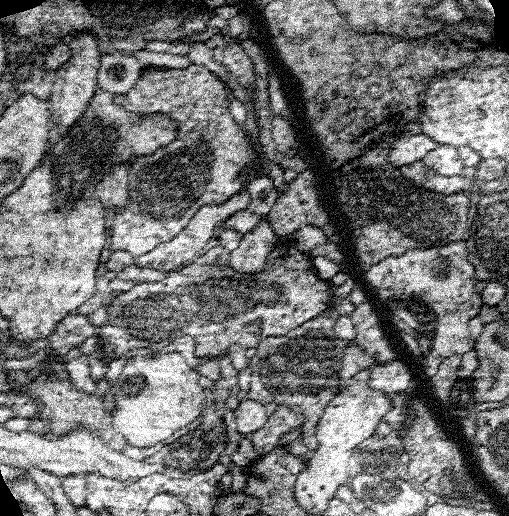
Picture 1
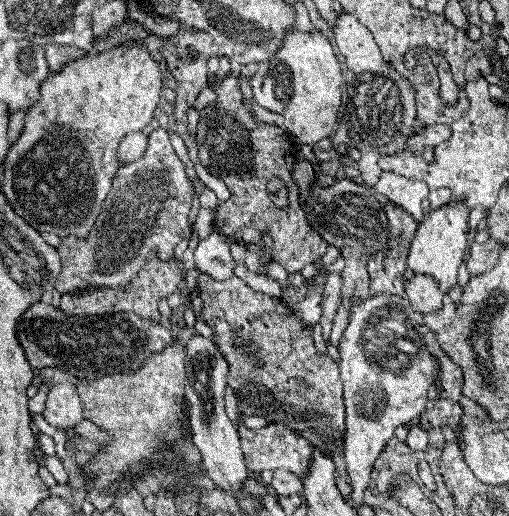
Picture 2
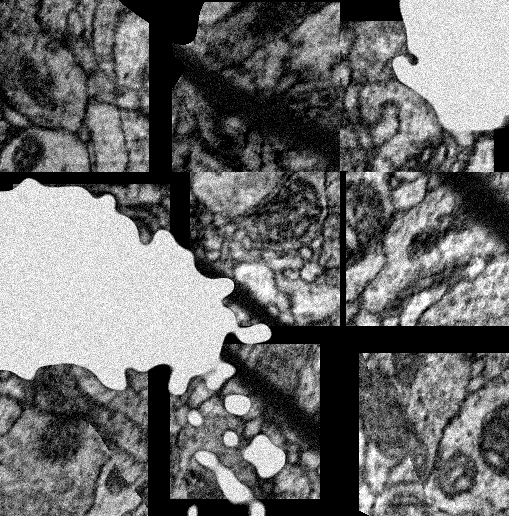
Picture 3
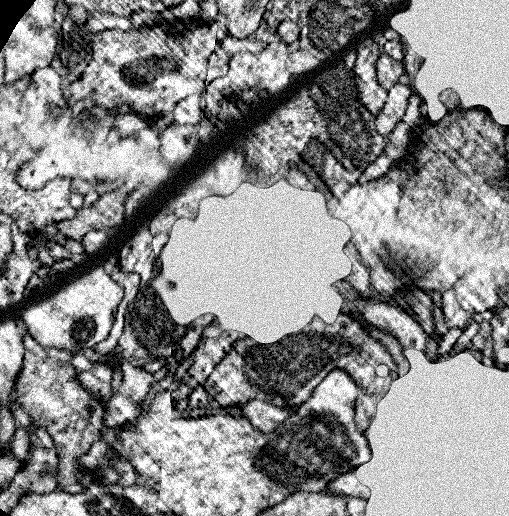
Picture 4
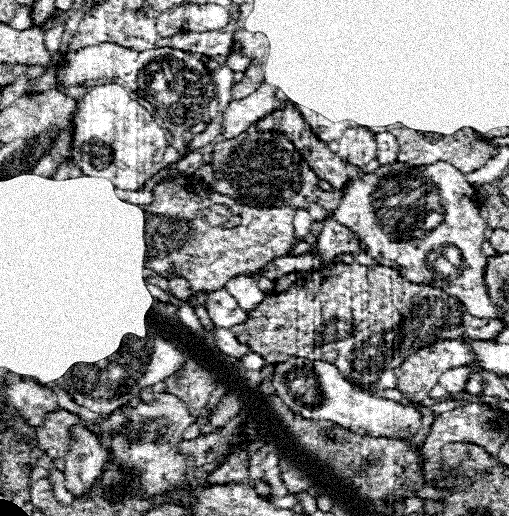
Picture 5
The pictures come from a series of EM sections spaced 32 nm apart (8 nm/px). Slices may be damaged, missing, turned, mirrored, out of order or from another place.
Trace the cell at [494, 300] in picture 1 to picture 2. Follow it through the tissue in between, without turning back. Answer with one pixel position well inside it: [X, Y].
[417, 440]

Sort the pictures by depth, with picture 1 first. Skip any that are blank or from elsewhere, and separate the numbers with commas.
1, 4, 3, 5, 2

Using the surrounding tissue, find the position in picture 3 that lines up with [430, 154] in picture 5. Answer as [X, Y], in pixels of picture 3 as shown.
[392, 249]

